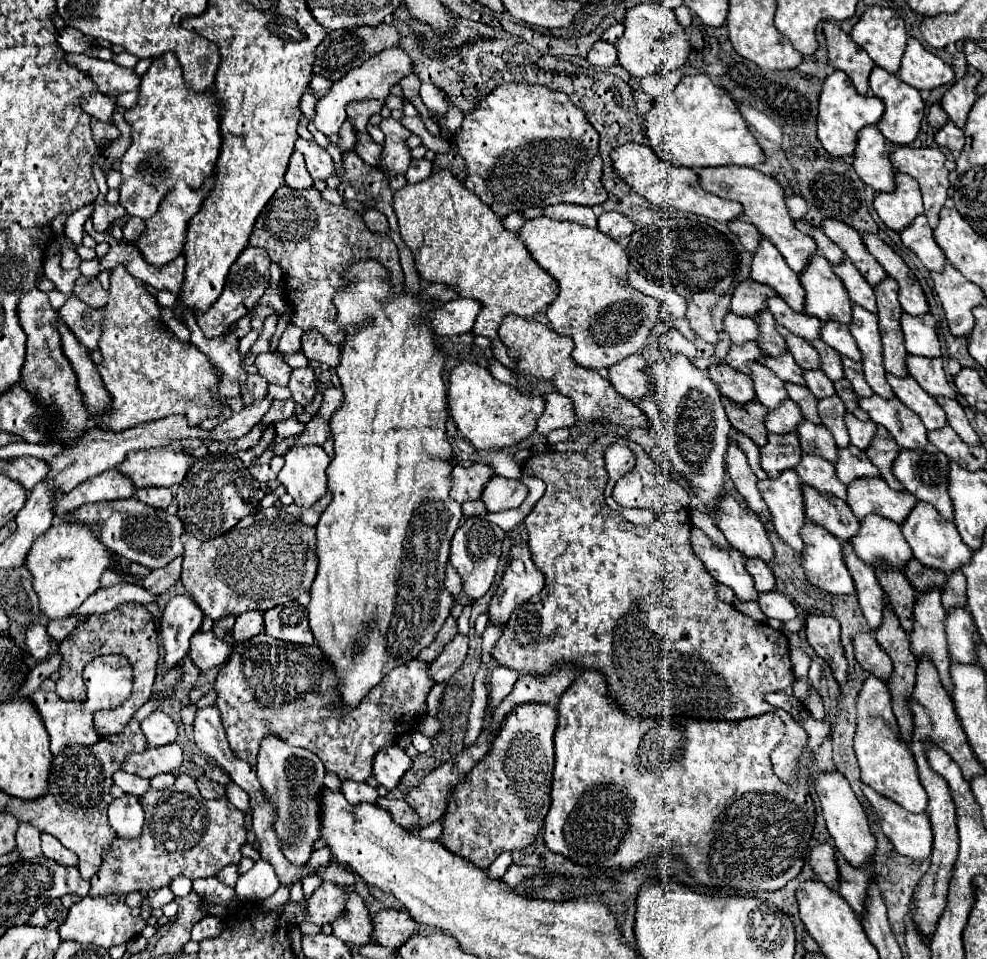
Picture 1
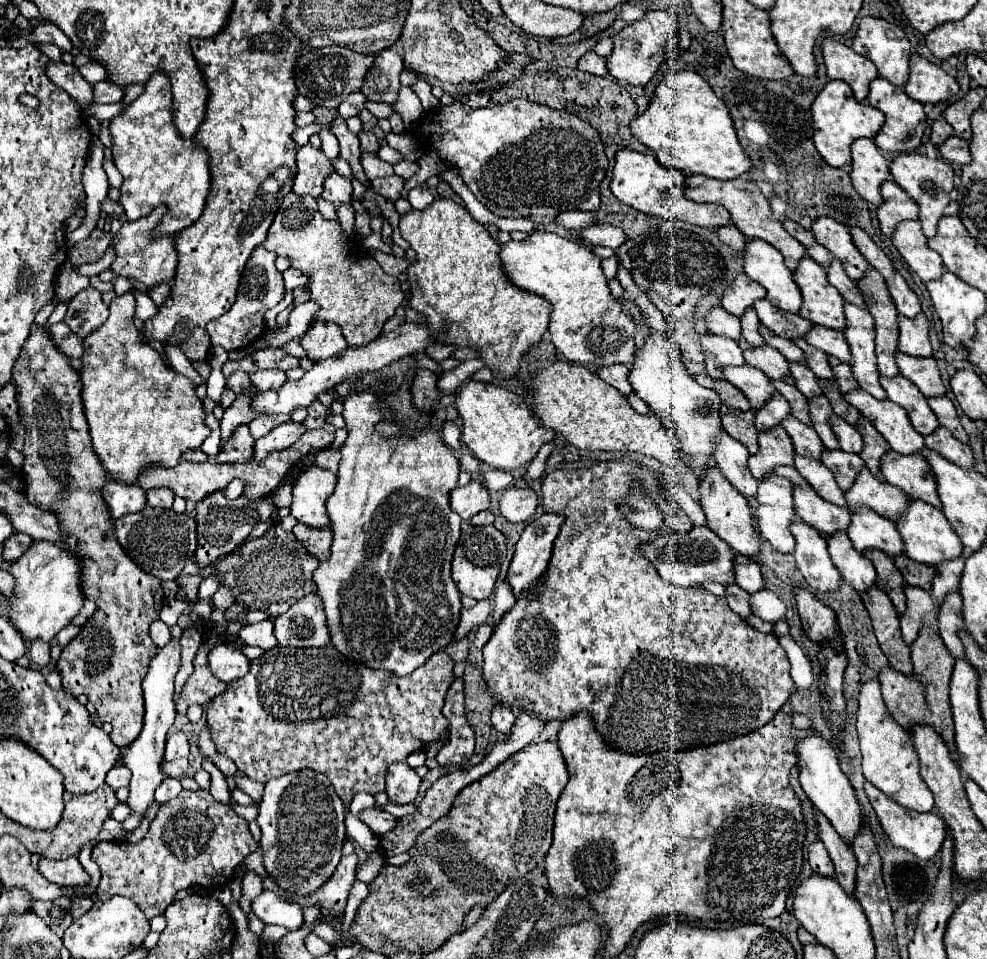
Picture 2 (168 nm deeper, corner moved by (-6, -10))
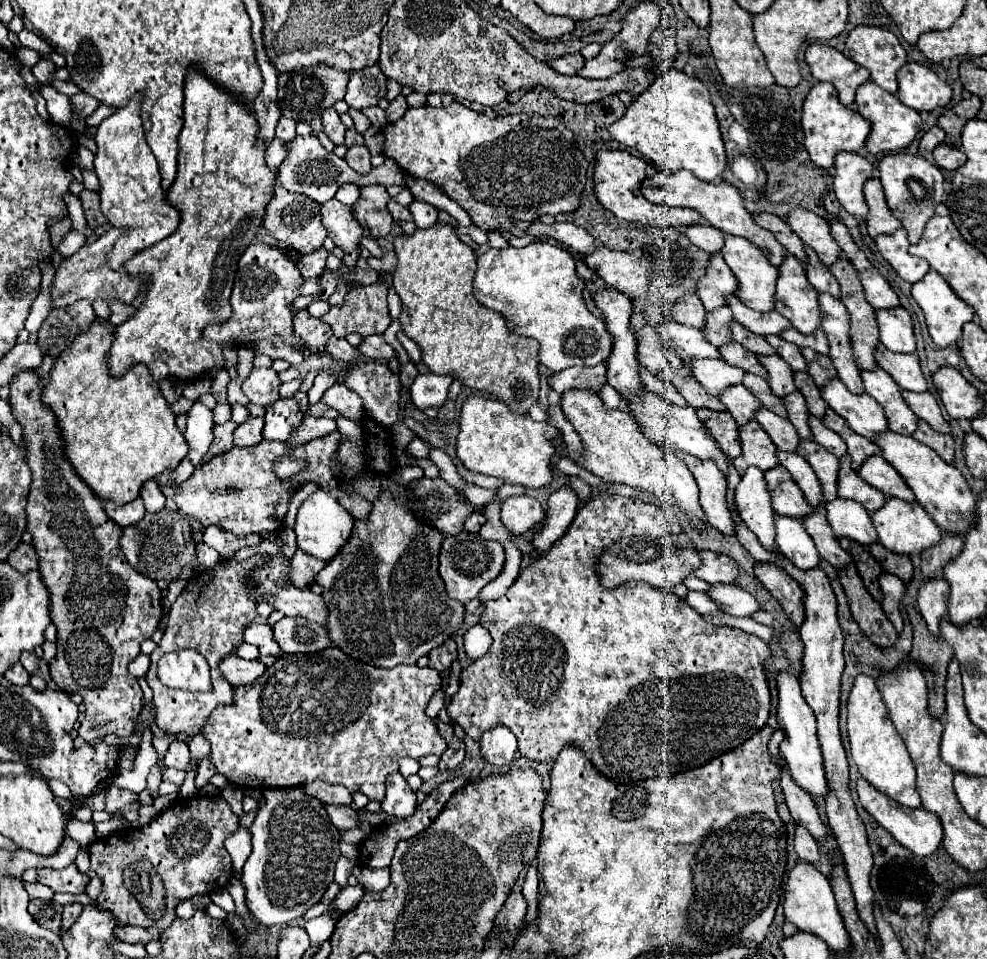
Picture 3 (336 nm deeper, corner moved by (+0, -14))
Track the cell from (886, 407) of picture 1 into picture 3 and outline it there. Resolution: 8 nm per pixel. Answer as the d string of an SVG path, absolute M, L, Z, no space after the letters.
M839 379L825 383L821 397L839 417L847 421L857 435L873 439L873 435L887 431L887 419L881 411L881 405L865 393L851 393Z

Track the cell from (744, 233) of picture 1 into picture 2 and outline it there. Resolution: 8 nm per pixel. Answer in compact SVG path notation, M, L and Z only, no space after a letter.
M725 225L725 227L719 227L717 229L717 235L723 243L727 243L731 249L743 253L745 251L745 245L747 245L747 237L735 227L735 225Z

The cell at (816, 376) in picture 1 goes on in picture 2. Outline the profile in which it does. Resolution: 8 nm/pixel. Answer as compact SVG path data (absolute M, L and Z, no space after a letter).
M789 363L791 367L791 375L795 377L795 387L805 395L805 397L811 397L811 395L823 395L821 387L819 387L819 381L817 377L813 375L813 371L805 365L799 365L799 363Z

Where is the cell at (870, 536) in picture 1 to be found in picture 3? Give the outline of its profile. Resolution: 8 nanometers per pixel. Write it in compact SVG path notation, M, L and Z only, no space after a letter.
M837 497L825 503L825 509L827 509L827 519L837 537L849 537L861 543L863 547L877 541L877 533L871 523L871 517L861 503Z

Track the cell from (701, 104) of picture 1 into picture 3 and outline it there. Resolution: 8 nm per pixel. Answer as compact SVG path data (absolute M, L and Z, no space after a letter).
M675 67L661 73L651 87L635 97L621 121L609 125L609 133L619 143L633 147L661 171L687 169L697 179L713 181L727 167L725 147L719 133L719 123L707 87Z

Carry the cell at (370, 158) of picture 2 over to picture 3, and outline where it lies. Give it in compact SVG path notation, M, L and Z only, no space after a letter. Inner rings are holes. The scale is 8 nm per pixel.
M297 135L295 139L291 139L287 143L287 157L279 165L277 181L279 181L279 185L283 185L291 193L303 193L317 203L325 203L325 201L333 199L335 191L345 183L355 183L359 187L367 185L367 183L379 183L383 187L389 187L391 183L393 185L405 185L405 173L395 161L387 159L381 167L373 167L369 175L359 175L345 163L345 159L337 157L335 153L325 151L323 145L319 143L317 135L305 135L305 137ZM391 175L393 175L393 181L391 181Z

